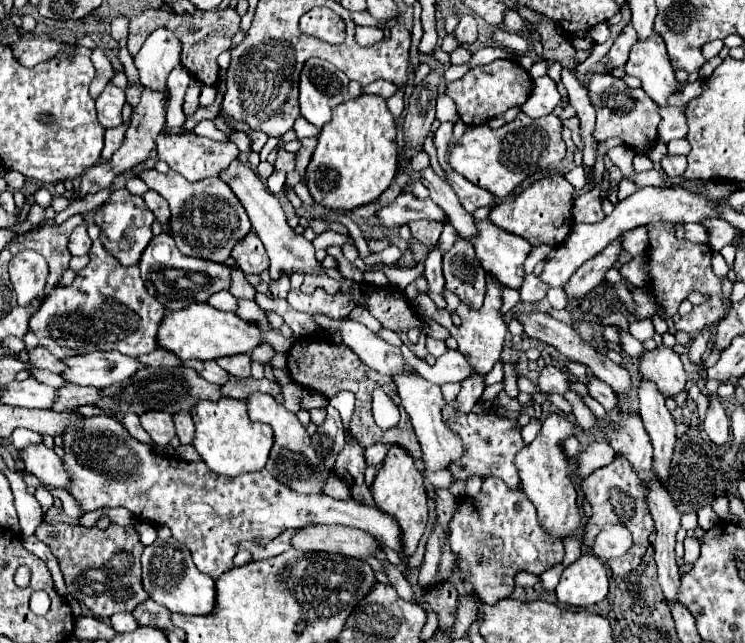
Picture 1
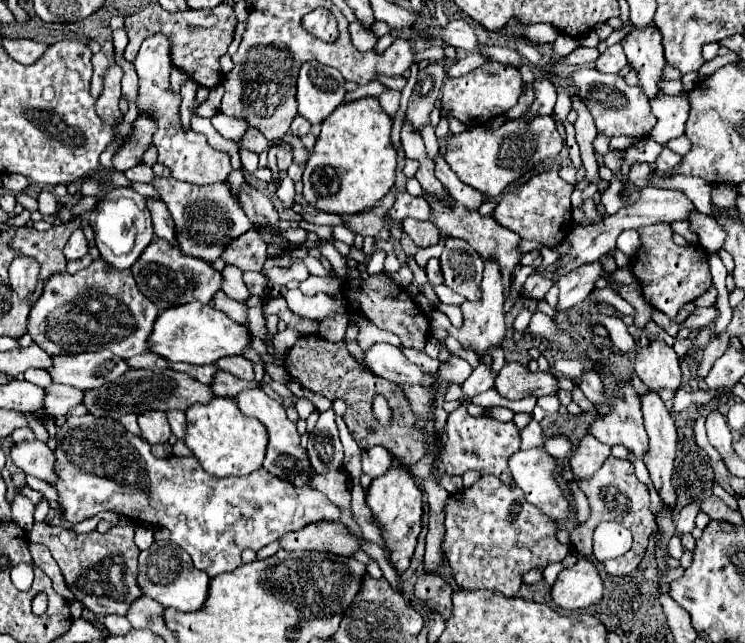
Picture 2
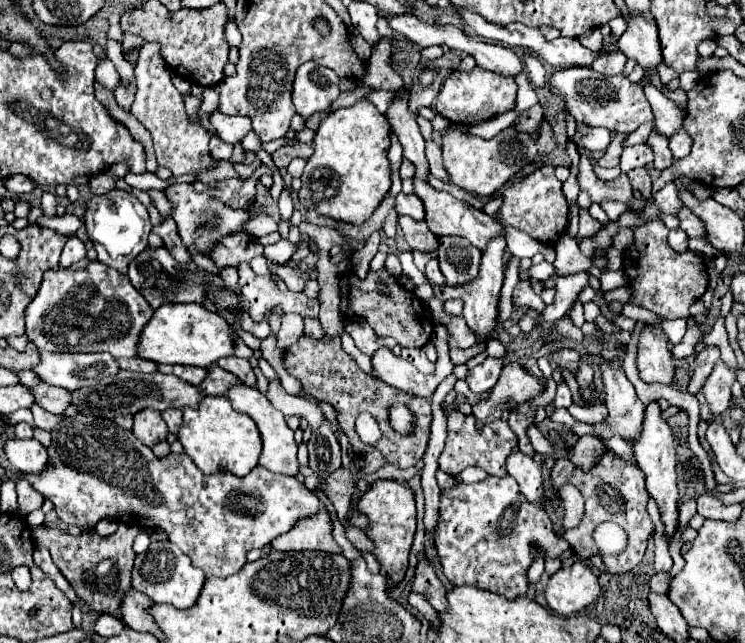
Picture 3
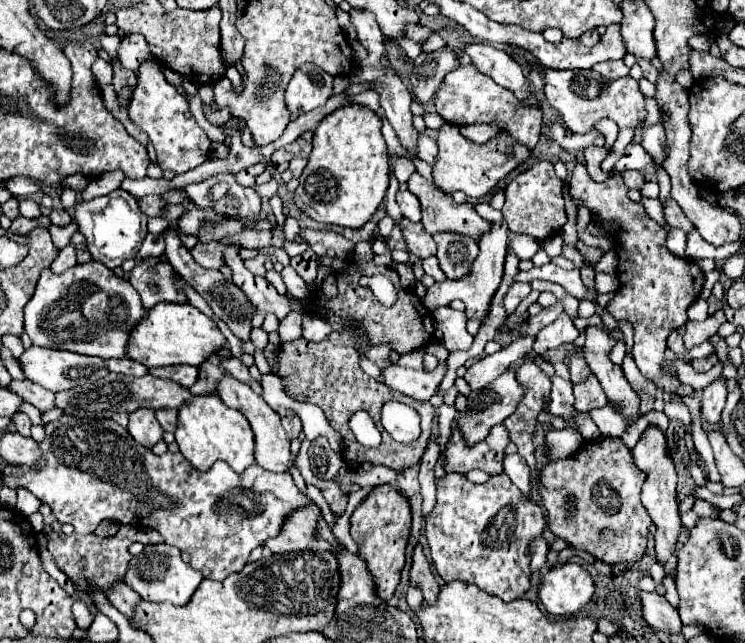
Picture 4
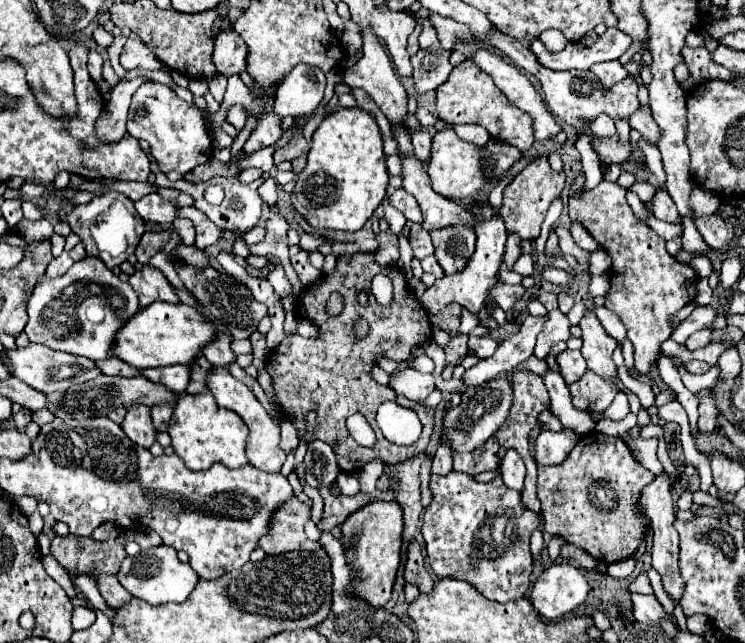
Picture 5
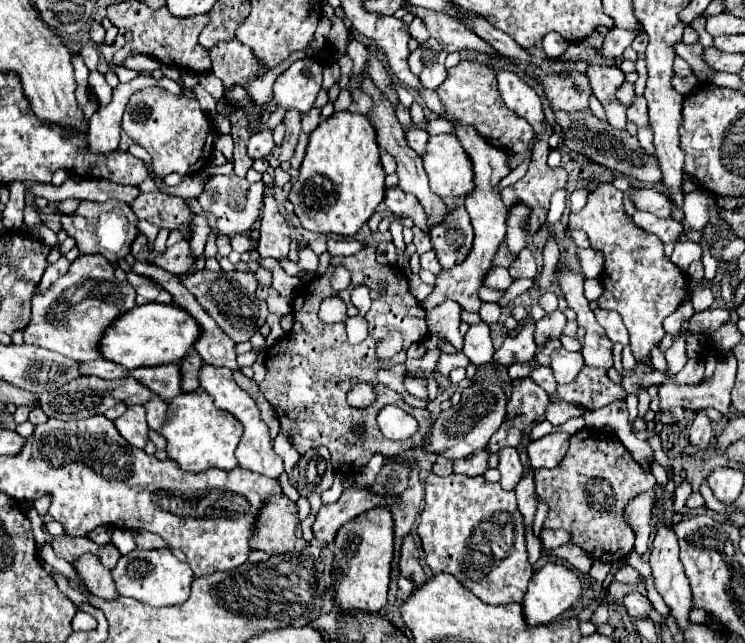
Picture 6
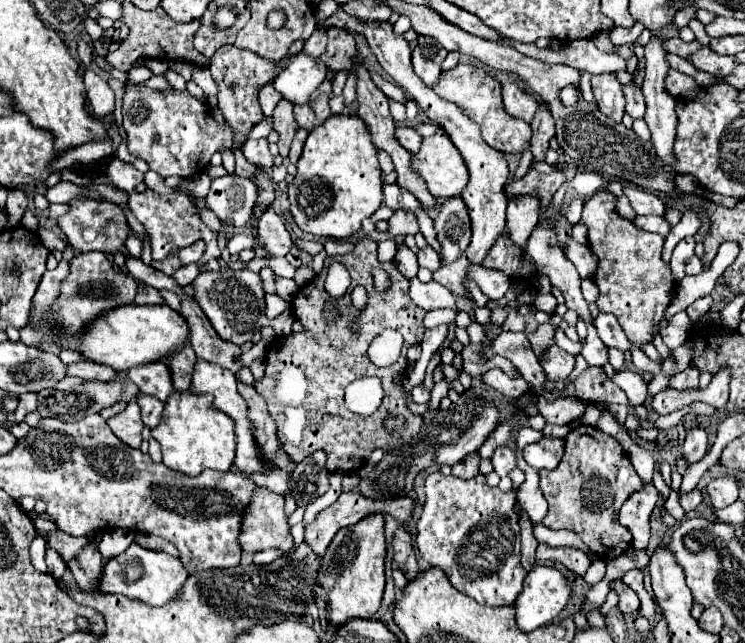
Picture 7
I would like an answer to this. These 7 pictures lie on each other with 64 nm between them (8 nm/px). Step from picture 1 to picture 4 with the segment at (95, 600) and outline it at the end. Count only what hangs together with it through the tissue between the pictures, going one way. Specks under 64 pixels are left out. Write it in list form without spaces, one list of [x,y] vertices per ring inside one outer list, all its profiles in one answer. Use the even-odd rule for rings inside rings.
[[[120,526],[118,534],[110,536],[110,538],[100,538],[96,534],[88,534],[88,536],[50,534],[48,536],[48,552],[54,556],[58,568],[74,582],[76,588],[86,592],[88,586],[96,586],[98,590],[106,592],[112,582],[120,582],[124,578],[126,566],[132,558],[132,554],[128,552],[128,546],[132,542],[140,540],[140,534],[146,534],[146,532],[140,532],[134,526]]]

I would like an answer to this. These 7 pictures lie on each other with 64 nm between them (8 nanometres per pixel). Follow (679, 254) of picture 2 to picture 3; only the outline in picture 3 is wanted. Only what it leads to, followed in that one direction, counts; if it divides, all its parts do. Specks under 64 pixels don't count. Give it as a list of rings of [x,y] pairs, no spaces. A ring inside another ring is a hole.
[[[654,218],[654,222],[644,222],[642,226],[634,226],[634,244],[630,248],[624,250],[624,274],[628,278],[628,286],[632,288],[632,298],[630,304],[646,308],[650,312],[654,312],[660,320],[676,320],[676,318],[688,318],[688,308],[700,300],[700,296],[706,292],[708,288],[708,272],[704,266],[704,258],[696,252],[674,252],[668,244],[668,228]]]

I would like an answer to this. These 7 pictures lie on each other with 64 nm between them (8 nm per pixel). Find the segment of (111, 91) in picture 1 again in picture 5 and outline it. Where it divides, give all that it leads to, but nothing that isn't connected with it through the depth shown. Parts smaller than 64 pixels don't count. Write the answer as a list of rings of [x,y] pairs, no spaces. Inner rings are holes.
[[[90,48],[90,56],[88,56],[88,70],[90,70],[90,76],[94,80],[102,80],[102,56]]]

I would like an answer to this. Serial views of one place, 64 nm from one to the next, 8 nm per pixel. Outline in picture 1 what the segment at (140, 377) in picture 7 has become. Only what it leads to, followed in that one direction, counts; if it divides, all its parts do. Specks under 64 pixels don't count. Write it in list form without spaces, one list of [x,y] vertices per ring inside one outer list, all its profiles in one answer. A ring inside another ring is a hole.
[[[214,360],[212,362],[182,362],[182,366],[190,366],[194,368],[202,378],[206,378],[208,382],[214,382],[214,384],[222,384],[228,380],[228,374],[226,370],[222,370]]]

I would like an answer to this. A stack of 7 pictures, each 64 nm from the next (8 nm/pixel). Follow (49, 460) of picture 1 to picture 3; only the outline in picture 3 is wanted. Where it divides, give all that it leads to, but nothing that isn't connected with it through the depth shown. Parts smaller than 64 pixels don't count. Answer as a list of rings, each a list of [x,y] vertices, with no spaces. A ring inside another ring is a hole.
[[[8,438],[4,444],[6,458],[12,468],[20,472],[32,472],[40,474],[48,464],[48,452],[38,440],[20,440],[20,438]]]

